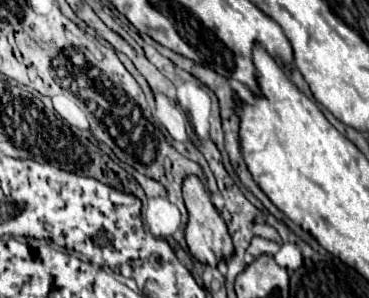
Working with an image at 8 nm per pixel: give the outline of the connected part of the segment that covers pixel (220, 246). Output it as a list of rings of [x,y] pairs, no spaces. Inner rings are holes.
[[[189,175],[183,181],[183,199],[185,199],[185,207],[189,211],[189,223],[185,227],[187,247],[199,263],[217,267],[219,261],[227,261],[233,255],[233,243],[227,233],[227,225],[225,225],[223,217],[219,215],[219,211],[215,209],[215,205],[211,203],[209,191],[203,187],[203,183],[195,175]]]

